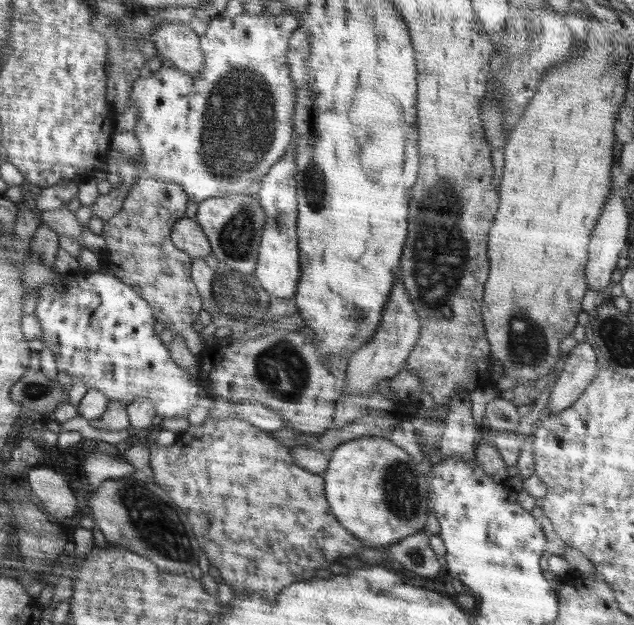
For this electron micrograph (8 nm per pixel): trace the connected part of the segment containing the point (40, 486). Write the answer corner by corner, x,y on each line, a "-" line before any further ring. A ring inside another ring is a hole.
48,466
32,467
29,472
29,487
35,493
46,511
57,519
70,520
77,511
77,501
69,483

